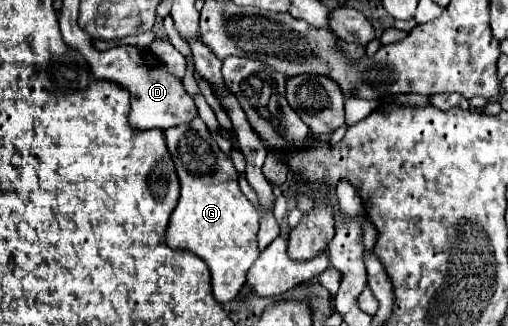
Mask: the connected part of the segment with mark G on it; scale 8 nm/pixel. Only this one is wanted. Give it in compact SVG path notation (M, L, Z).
M201 118L165 130L165 140L173 156L173 164L181 182L181 198L173 210L165 242L175 250L189 250L207 260L211 270L211 286L217 302L229 302L239 296L245 276L259 256L257 208L243 196L237 184L237 170L231 158L211 138Z

